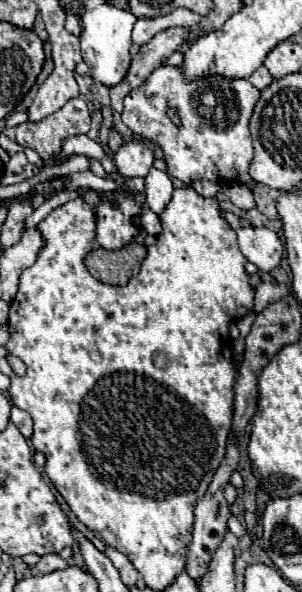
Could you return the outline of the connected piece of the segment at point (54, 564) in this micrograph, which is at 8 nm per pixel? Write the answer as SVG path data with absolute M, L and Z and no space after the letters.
M45 554L45 556L39 558L37 564L29 566L29 570L31 570L33 576L41 576L41 574L49 574L49 572L53 572L53 570L63 570L63 568L67 568L67 566L71 566L71 562L59 558L57 554Z

